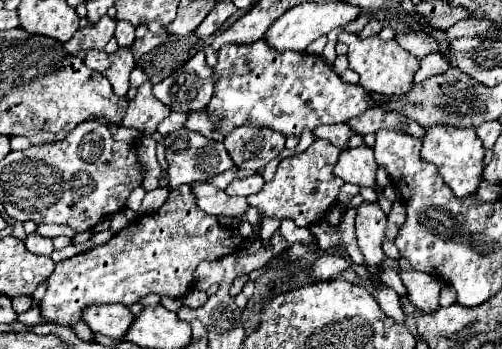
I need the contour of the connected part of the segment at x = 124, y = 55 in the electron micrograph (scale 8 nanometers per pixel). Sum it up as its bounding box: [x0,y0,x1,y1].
[83,47,135,95]

